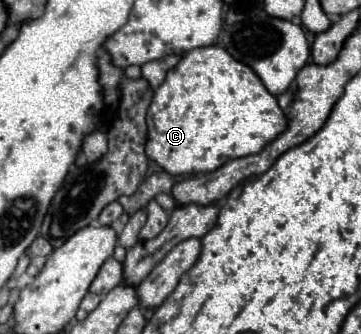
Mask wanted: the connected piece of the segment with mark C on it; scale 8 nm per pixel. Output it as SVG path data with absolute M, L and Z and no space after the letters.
M203 46L187 52L181 62L167 72L165 82L155 90L153 102L147 110L147 128L147 156L171 176L181 176L213 172L227 160L261 152L287 128L287 116L251 66L235 60L221 46Z

